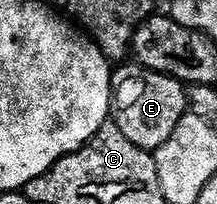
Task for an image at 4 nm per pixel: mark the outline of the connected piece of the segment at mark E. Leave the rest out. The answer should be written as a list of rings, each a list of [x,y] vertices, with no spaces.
[[[136,63],[122,64],[113,74],[111,121],[127,139],[131,139],[131,143],[135,143],[135,147],[156,151],[171,139],[171,131],[179,127],[188,109],[186,86],[174,77],[143,69]]]

